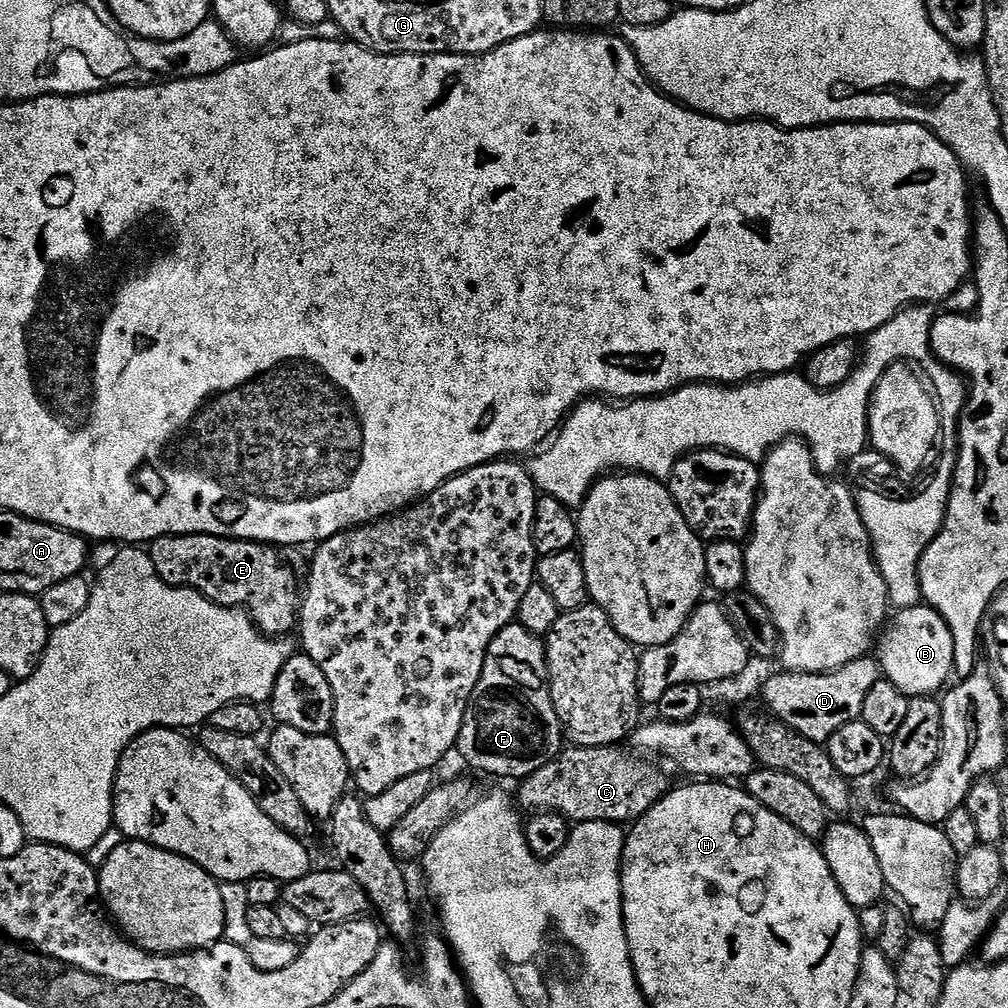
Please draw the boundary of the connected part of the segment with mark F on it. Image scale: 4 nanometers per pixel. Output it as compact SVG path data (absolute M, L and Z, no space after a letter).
M518 622L507 624L490 642L472 700L460 727L458 753L472 768L488 776L523 778L542 770L566 747L548 685L545 641Z

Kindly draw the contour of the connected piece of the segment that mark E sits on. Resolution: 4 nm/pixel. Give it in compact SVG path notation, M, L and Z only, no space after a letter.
M182 534L163 536L151 541L150 555L154 570L162 582L175 588L193 588L210 602L223 608L238 608L252 617L253 624L269 638L287 637L287 632L297 627L302 612L302 588L296 585L292 568L279 556L271 544L254 540L233 540L231 536L207 536L206 534Z

